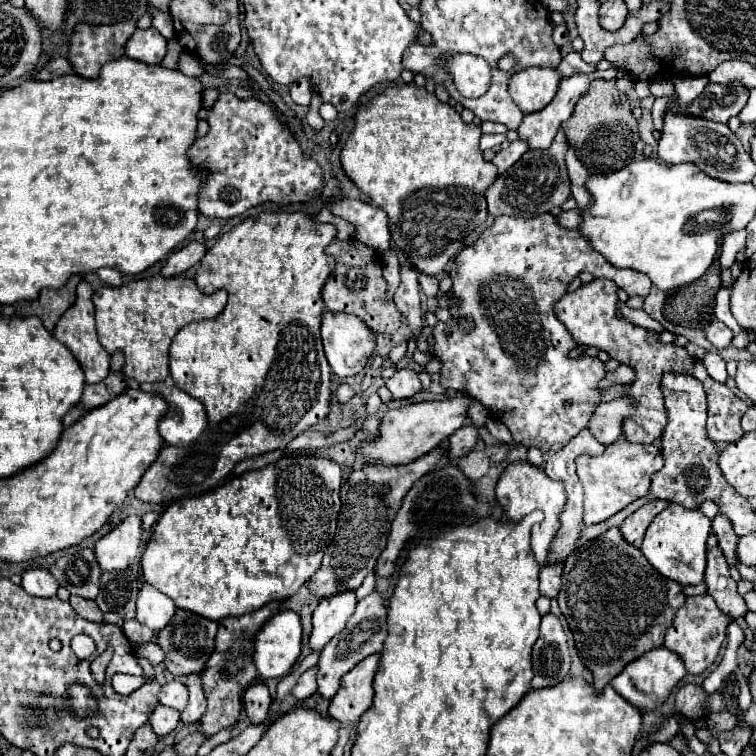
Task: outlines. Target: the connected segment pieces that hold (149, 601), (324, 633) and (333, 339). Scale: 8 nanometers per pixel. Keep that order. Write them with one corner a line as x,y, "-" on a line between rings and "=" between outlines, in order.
144,585
138,593
136,601
136,619
150,627
154,633
162,631
166,623
174,617
176,605
170,597
166,597
162,591
154,589
152,585
=
342,591
338,595
332,595
330,599
322,599
320,605
314,609
312,615
312,635
310,635
310,647
314,651
322,649
334,635
338,635
346,621
352,617
356,609
356,593
354,591
=
326,311
322,317
326,359
338,377
356,375
374,349
372,331
354,315

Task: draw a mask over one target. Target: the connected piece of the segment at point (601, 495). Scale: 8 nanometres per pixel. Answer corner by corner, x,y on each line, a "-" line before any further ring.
618,439
606,447
598,457
580,455
576,459
576,473
584,485
584,525
606,521
632,501
644,497
650,487
650,477
664,465
662,453
656,445
638,445

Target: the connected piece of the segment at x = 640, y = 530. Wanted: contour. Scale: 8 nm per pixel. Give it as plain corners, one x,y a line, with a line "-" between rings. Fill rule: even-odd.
656,499
656,501
644,503
638,511
634,511
634,513
620,525
620,531
622,531
622,535
626,537
626,541
632,543
634,547
640,547
642,537
644,537
648,525
650,525
650,521
652,521
660,511
664,511
668,505
670,505
670,501
666,501
666,499

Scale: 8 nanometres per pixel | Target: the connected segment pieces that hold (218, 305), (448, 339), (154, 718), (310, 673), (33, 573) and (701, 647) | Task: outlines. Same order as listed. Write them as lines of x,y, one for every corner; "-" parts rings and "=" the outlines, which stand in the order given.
156,275
152,279
132,281
132,283
122,285
122,287
100,287
92,295
92,301
94,301
94,307
96,307
96,329
98,329
98,337
100,337
102,347
108,353
122,351
124,353
122,373
126,377
138,381
138,383
164,381
168,377
168,349
170,349
174,335
184,325
188,325
192,321
214,319
224,309
226,299
228,299
228,293
224,289
220,289
212,295
206,295
196,287
196,283
192,279
186,279
186,277
164,279
160,275
=
552,213
538,215
534,219
512,219
500,217
488,227
472,247
458,253
450,277
452,295
462,299
460,307
450,305
454,317
472,317
476,329
462,331
452,325
438,323
434,327
434,353
442,361
442,387
460,391
466,389
474,399
490,407
498,419
510,429
516,443
546,443
546,445
566,445
580,429
588,427
598,401
602,399
600,381
606,379
606,363
598,357
588,357
584,353
570,357
578,349
566,325
556,317
554,305
566,293
568,283
582,271
594,277
604,277
614,281
630,297
646,297
652,283
640,271
610,267
576,229
562,227
=
158,705
150,715
150,725
154,727
154,733
158,737
164,737
172,729
176,729
178,721
180,721
180,713
174,711
172,707
164,707
164,705
=
310,667
310,669
306,669
302,675
300,675
300,679
298,679
298,683
296,683
296,687
292,689
292,695
296,697
296,699
306,699
306,697
310,697
314,691
316,691
316,677
318,677
318,667
=
30,569
22,575
22,587
26,593
36,597
54,597
58,591
58,581
46,569
=
710,595
688,597
686,605
676,613
674,623
668,627
664,645
682,657
688,673
698,675
716,661
730,623
730,615
722,615
722,611
718,611
718,605
714,603
714,599
710,599

